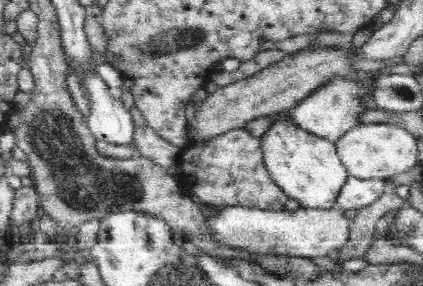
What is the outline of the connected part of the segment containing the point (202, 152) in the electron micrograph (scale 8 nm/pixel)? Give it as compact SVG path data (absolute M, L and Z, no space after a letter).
M239 127L224 135L217 135L217 138L205 139L201 147L197 145L193 149L185 149L178 158L175 171L180 171L192 180L189 193L209 206L237 206L282 212L303 208L271 179L263 157L259 138L253 137L244 127Z

